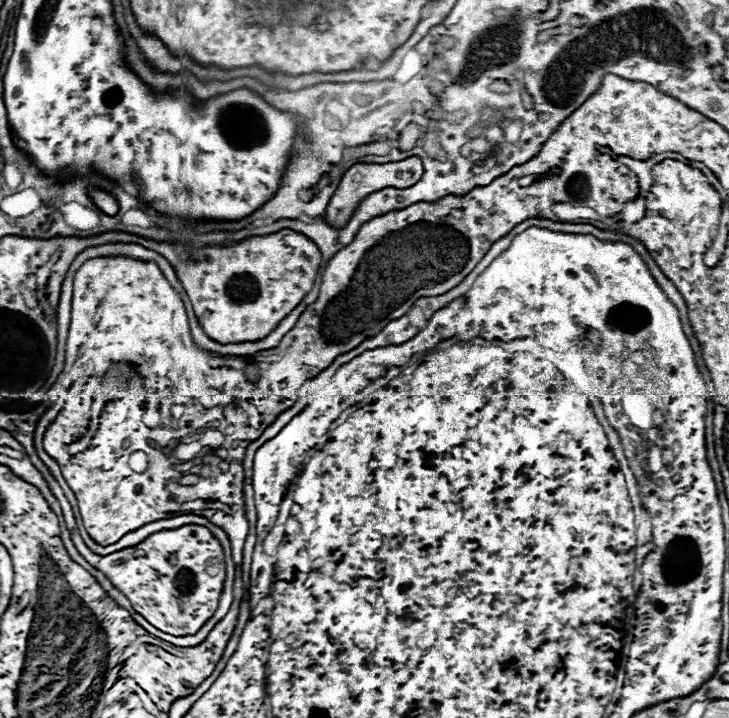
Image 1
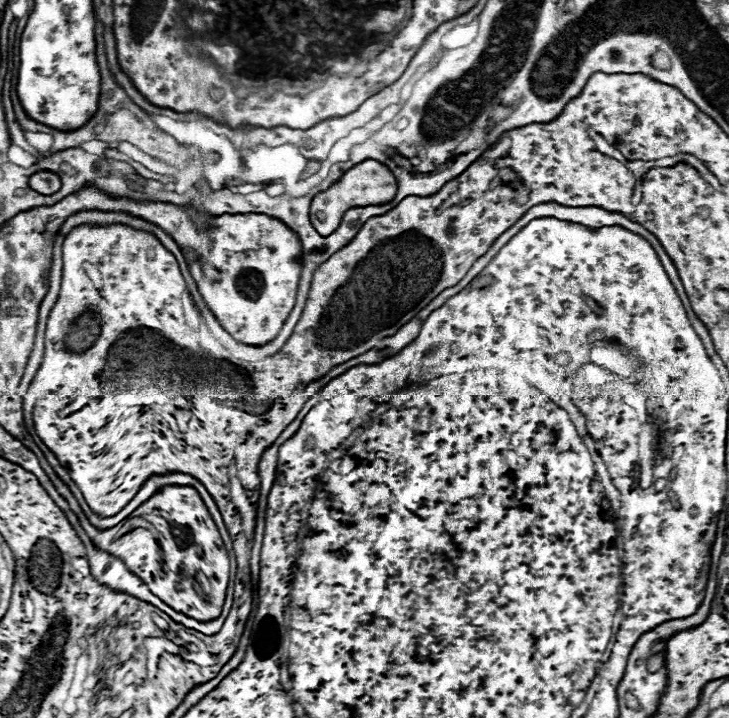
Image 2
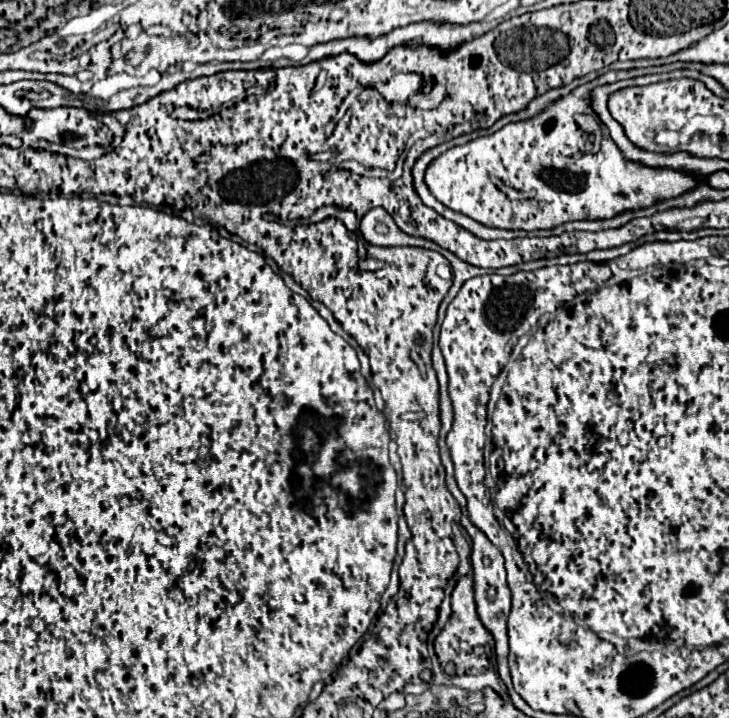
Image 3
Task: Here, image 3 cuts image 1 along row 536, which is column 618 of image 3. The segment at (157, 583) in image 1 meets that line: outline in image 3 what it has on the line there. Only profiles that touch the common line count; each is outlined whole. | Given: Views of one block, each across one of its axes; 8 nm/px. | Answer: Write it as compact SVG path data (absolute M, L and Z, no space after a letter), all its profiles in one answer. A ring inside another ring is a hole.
M544 110L544 114L538 114L536 118L512 122L490 136L450 148L428 166L426 184L444 206L462 212L484 226L526 232L553 229L570 220L614 218L622 212L636 212L654 206L656 202L682 196L684 192L690 192L698 186L698 180L686 172L672 168L650 168L638 162L630 162L622 154L620 162L612 162L608 160L608 156L606 160L602 160L602 154L592 156L590 150L592 136L588 132L584 132L578 124L548 126L548 110Z

